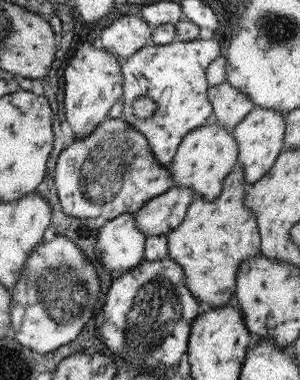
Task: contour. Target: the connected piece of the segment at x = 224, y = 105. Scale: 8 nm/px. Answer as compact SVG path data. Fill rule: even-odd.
M226 81L208 87L207 99L212 105L210 120L228 130L232 130L255 107L245 94Z

